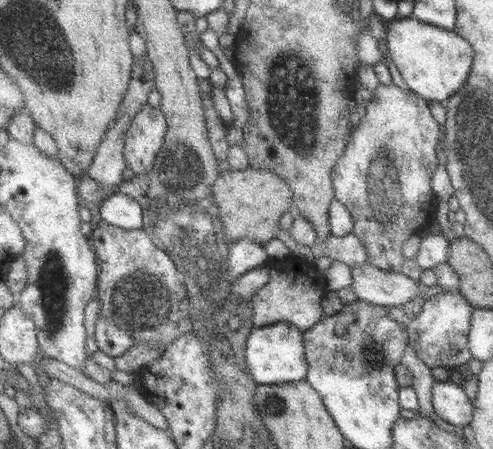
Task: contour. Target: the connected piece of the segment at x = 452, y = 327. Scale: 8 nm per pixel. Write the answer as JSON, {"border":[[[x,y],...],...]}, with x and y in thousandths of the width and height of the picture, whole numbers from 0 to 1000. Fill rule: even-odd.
{"border":[[[911,646],[864,668],[858,690],[834,708],[824,726],[832,766],[874,820],[911,815],[931,820],[935,811],[955,806],[961,793],[951,771],[951,742],[957,735],[959,688],[951,670],[931,646]]]}

